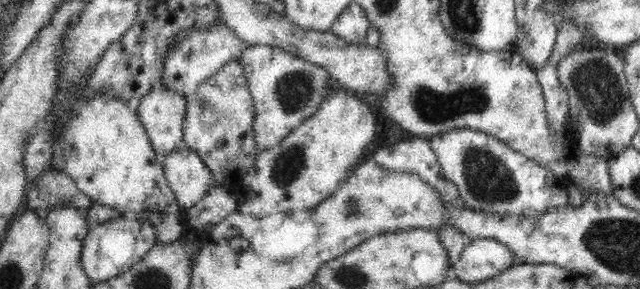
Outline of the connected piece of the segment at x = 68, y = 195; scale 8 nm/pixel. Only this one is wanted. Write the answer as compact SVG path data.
M63 171L45 172L31 184L27 195L27 209L44 214L63 203L68 203L81 213L86 212L94 201L79 191L75 180Z

